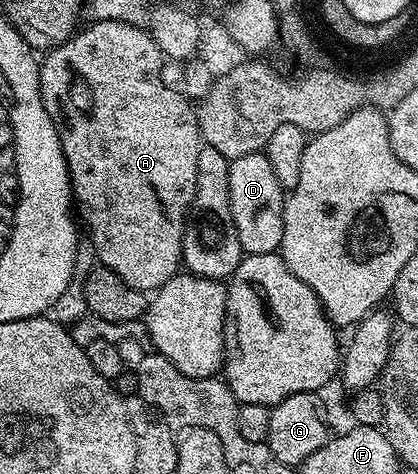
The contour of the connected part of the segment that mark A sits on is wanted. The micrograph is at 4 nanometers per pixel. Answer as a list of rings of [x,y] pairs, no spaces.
[[[93,20],[73,33],[73,37],[60,44],[58,48],[46,51],[41,65],[41,97],[47,114],[57,123],[57,133],[63,146],[65,161],[69,167],[69,180],[73,184],[73,198],[76,211],[85,219],[89,227],[87,239],[94,244],[95,254],[100,267],[115,270],[127,286],[146,294],[152,294],[168,282],[172,276],[178,275],[182,267],[181,247],[185,225],[189,219],[189,210],[195,198],[195,182],[199,170],[199,150],[203,146],[201,131],[197,125],[197,113],[194,105],[181,95],[176,87],[168,88],[161,81],[161,63],[163,57],[159,46],[144,27],[121,21]]]

